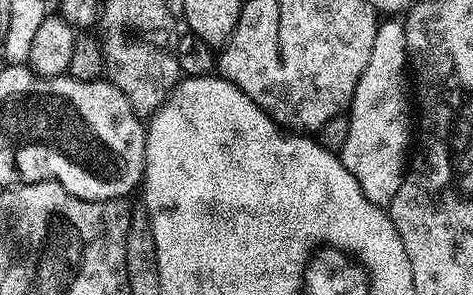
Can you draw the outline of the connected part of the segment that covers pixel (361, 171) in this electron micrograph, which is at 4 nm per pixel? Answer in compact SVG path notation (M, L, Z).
M381 19L376 26L370 62L366 62L366 70L362 70L362 78L358 78L354 98L346 112L350 134L346 134L346 146L342 146L338 153L346 170L354 174L354 182L358 182L362 194L366 194L370 202L381 206L391 204L394 194L398 194L406 175L406 161L410 156L410 80L406 75L408 67L403 19Z

